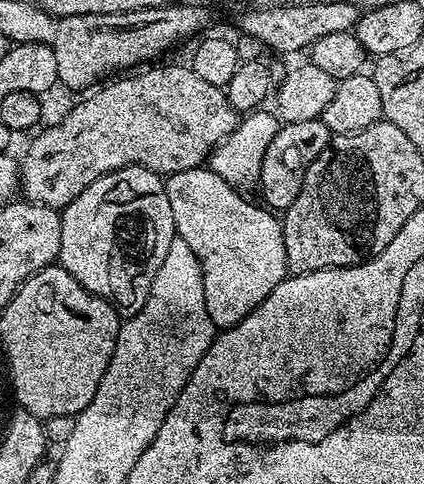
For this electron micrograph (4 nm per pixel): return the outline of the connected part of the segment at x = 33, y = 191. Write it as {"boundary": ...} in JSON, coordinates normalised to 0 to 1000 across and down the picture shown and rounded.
{"boundary":[[[382,132],[271,159],[262,178],[243,176],[231,182],[243,186],[224,184],[215,202],[179,213],[130,260],[111,269],[92,267],[78,279],[83,285],[73,289],[61,320],[47,326],[50,407],[66,417],[153,430],[170,413],[179,413],[179,405],[189,405],[189,397],[198,397],[198,388],[208,388],[208,380],[295,343],[337,343],[384,364],[474,345],[493,329],[495,316],[561,262],[564,229],[547,223],[526,180],[491,174],[491,165],[462,157],[446,134],[373,134]]]}

